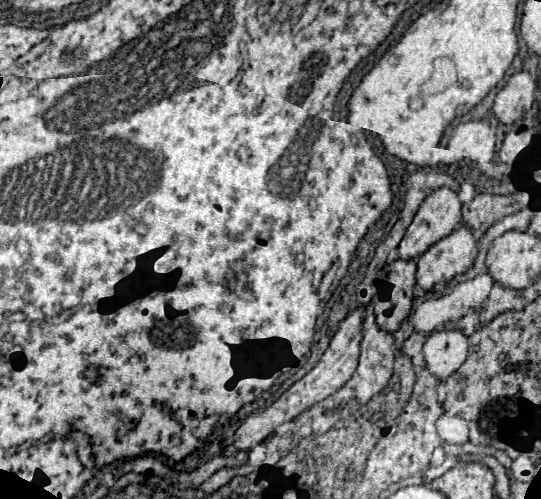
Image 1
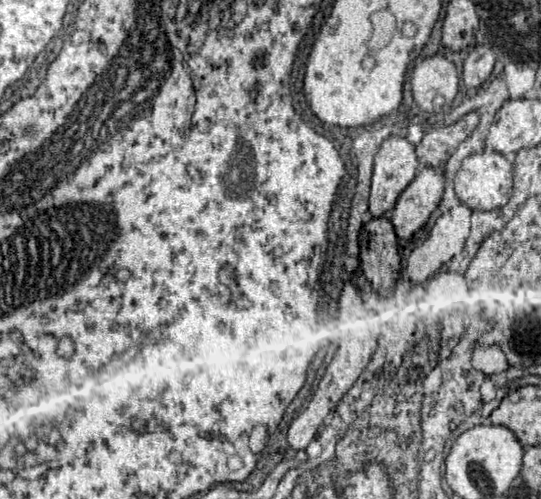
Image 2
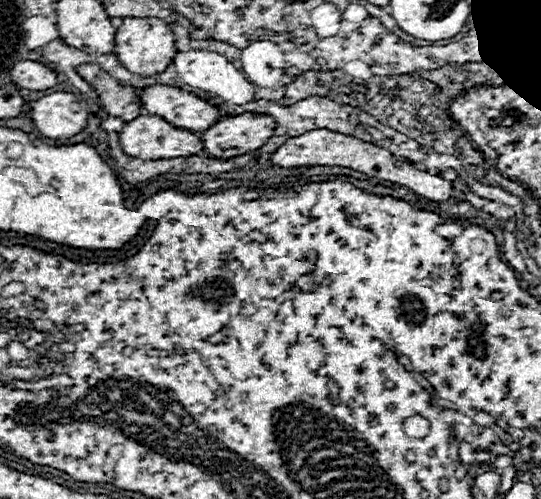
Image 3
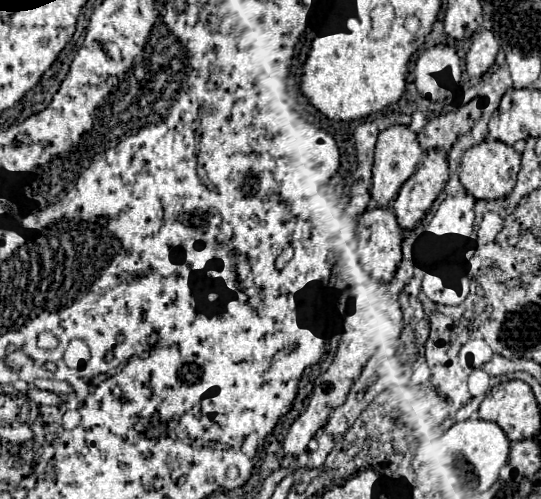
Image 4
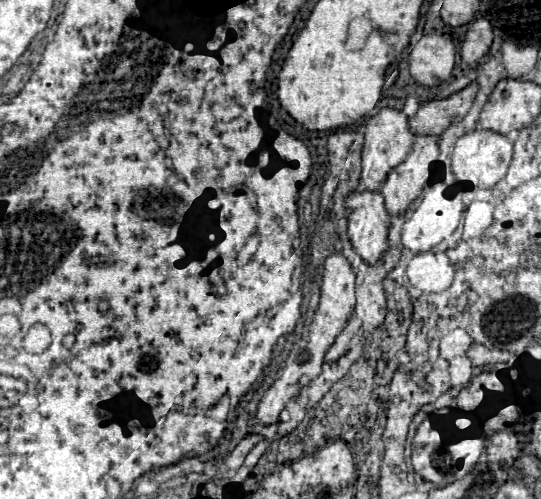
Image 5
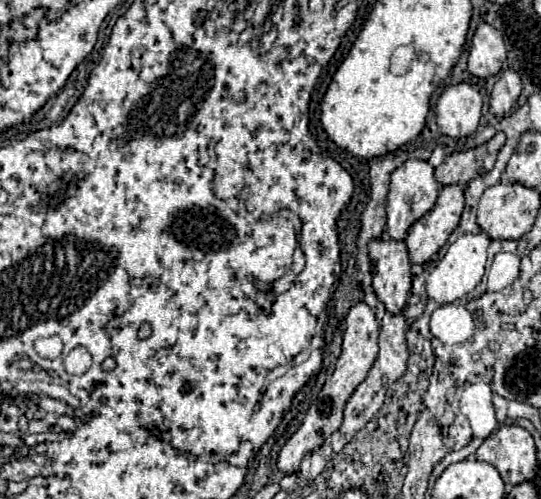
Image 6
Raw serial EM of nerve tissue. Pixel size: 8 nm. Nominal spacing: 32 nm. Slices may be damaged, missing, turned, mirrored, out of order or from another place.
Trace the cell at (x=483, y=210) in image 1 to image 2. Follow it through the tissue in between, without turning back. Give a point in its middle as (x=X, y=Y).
(x=439, y=144)

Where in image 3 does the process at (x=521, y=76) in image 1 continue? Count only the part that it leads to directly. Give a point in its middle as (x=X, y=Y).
(x=4, y=101)

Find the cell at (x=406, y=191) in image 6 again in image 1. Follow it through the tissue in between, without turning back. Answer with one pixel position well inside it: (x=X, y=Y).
(x=439, y=214)

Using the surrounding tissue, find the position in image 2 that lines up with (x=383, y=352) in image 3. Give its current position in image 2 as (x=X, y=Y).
(x=146, y=331)

